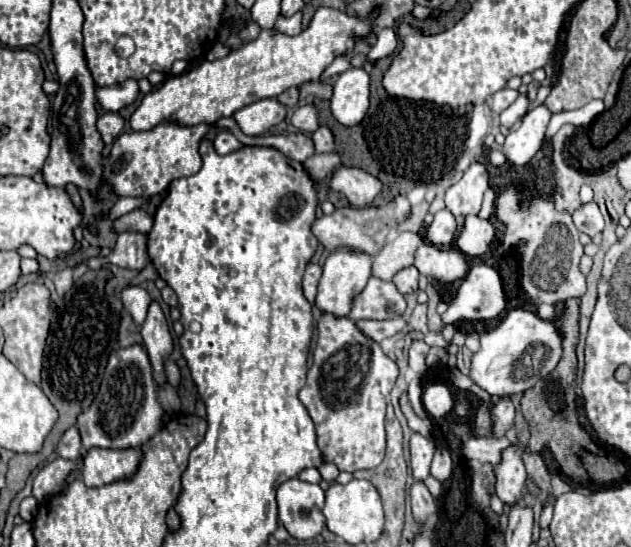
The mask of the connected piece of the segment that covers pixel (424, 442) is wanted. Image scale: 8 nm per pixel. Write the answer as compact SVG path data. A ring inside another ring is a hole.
M419 433L411 435L411 469L413 469L413 477L415 479L427 479L429 477L429 467L431 467L431 459L435 453L435 443L431 439L425 439Z

